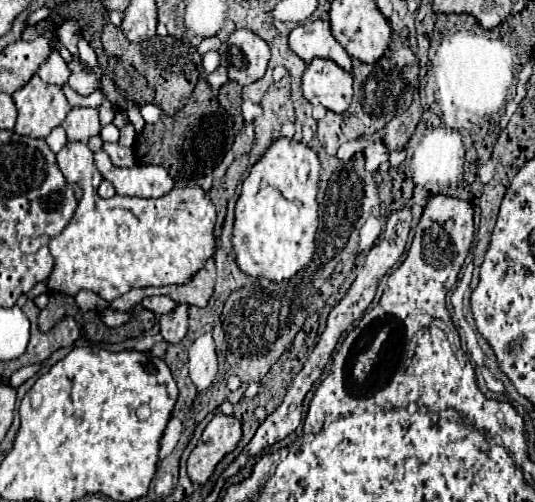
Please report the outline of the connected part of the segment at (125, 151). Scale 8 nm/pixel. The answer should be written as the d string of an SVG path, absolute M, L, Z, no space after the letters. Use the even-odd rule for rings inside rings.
M104 143L102 149L110 155L110 159L112 159L112 163L116 167L132 167L134 165L134 151L132 151L132 147L122 147L118 143Z

